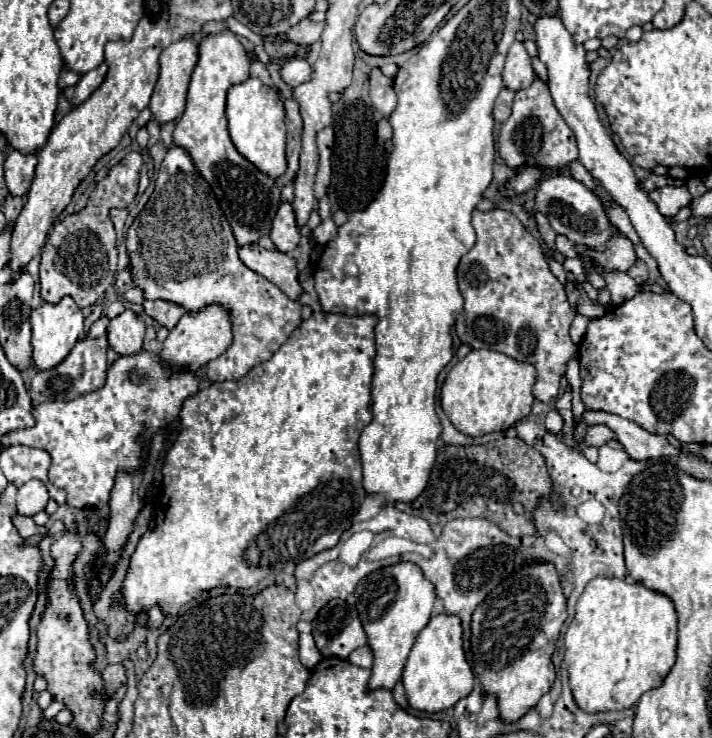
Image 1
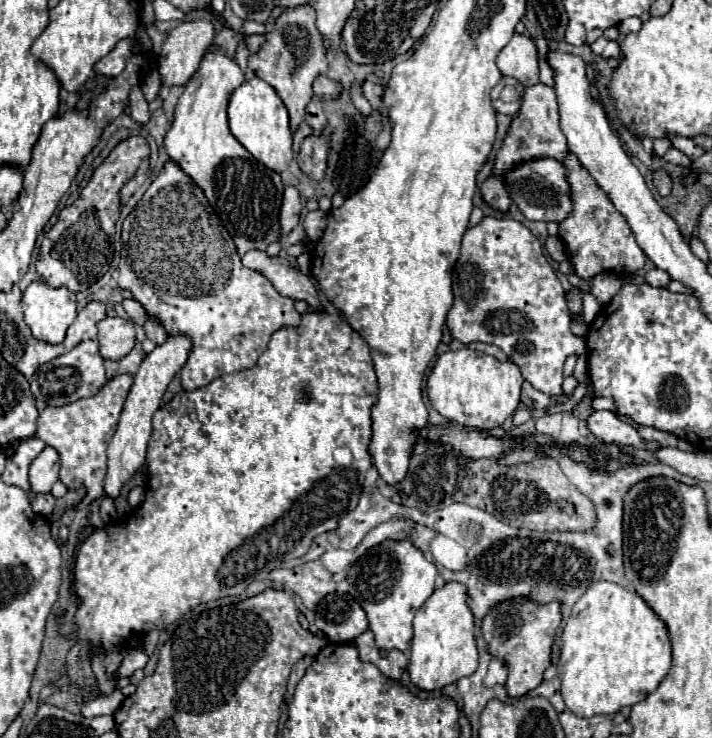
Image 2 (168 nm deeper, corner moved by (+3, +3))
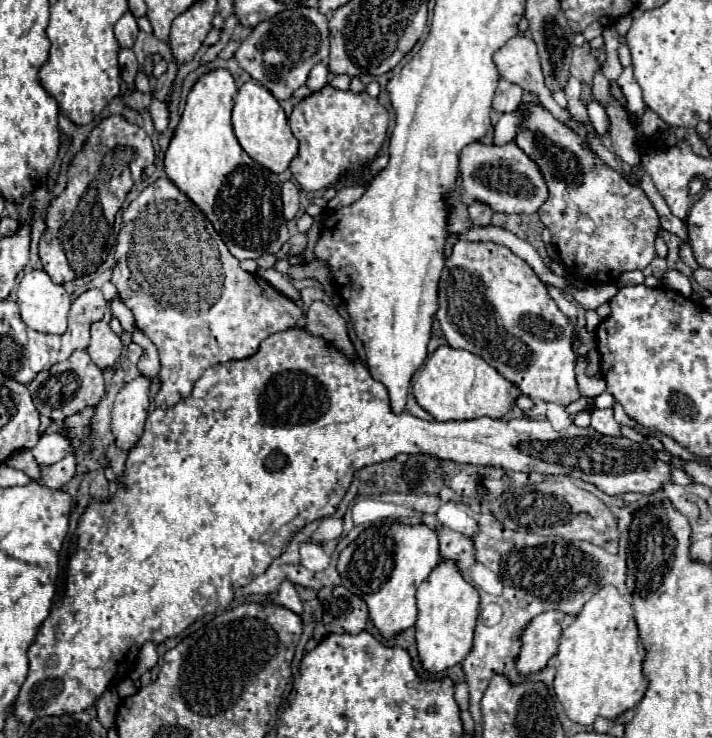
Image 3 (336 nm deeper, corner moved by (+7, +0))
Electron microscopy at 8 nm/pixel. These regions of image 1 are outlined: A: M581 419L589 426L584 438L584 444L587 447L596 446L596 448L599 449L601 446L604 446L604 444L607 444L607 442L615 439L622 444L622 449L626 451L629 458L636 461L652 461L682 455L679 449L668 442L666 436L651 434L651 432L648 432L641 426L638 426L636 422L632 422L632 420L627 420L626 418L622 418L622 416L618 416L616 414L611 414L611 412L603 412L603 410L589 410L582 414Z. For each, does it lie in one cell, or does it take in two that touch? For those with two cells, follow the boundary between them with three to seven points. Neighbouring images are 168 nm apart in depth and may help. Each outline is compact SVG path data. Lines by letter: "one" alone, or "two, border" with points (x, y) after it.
A: two, border (589, 427), (592, 424), (605, 425), (611, 430), (614, 438)

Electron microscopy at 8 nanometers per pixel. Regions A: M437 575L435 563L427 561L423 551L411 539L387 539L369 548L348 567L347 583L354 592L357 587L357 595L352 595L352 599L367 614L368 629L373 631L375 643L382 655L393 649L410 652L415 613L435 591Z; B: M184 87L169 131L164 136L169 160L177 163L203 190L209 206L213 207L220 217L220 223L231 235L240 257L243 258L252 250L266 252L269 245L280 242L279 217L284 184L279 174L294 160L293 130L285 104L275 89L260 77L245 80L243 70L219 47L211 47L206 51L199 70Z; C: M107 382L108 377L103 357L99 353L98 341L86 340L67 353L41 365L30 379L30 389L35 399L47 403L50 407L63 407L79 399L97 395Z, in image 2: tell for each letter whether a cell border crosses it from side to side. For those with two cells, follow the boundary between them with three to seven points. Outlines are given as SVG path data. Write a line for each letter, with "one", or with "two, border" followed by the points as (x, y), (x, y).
A: one
B: two, border (246, 80), (231, 94), (228, 100), (228, 127), (234, 138), (256, 160), (279, 173)
C: one

